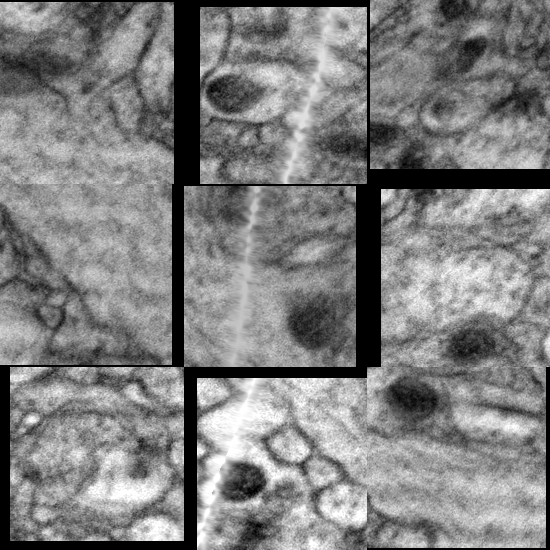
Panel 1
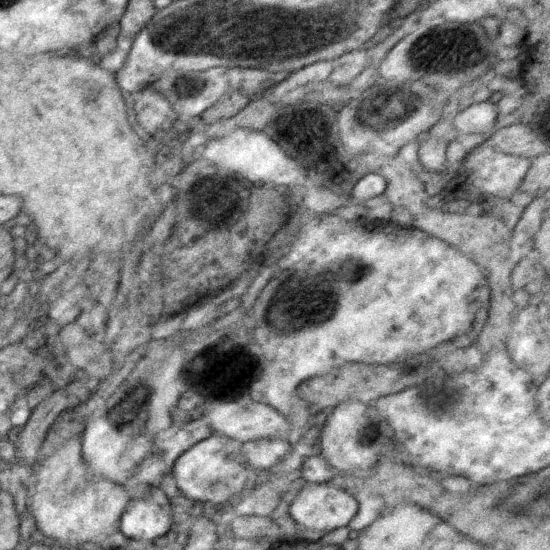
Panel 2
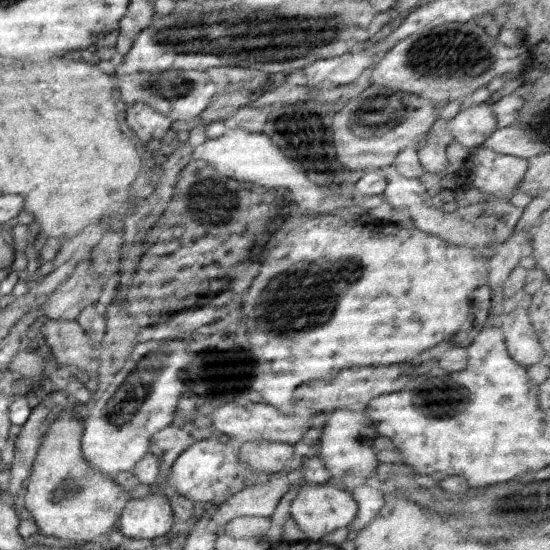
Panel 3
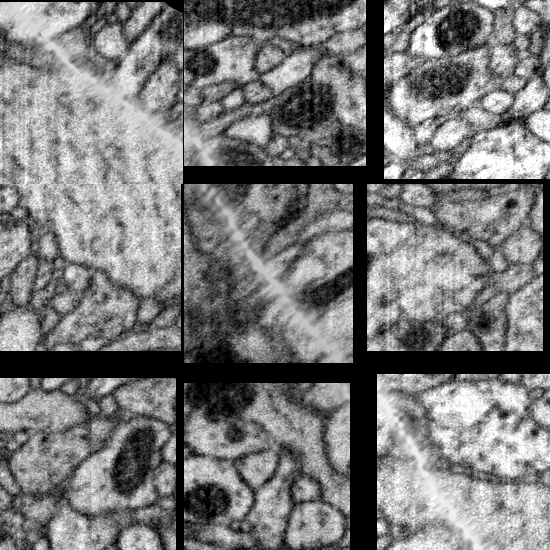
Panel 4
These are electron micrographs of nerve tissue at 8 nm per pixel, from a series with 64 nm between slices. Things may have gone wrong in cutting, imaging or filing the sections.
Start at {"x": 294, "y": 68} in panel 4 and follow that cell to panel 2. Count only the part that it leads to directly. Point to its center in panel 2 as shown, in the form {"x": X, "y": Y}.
{"x": 318, "y": 72}

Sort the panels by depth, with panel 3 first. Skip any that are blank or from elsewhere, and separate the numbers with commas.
3, 2, 4, 1

